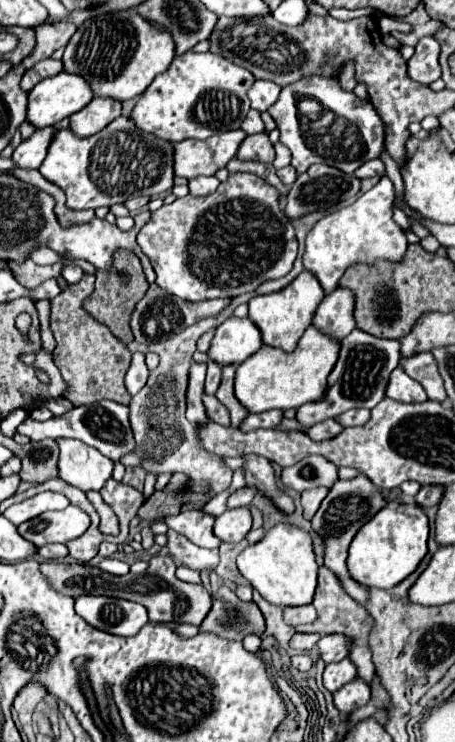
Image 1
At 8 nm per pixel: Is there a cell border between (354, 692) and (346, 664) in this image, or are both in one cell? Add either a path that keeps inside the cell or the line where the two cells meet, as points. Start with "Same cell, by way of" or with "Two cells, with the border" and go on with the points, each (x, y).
Two cells, with the border (333, 693), (341, 689), (341, 687), (344, 687), (345, 685), (348, 685), (349, 683), (356, 681), (358, 678)

